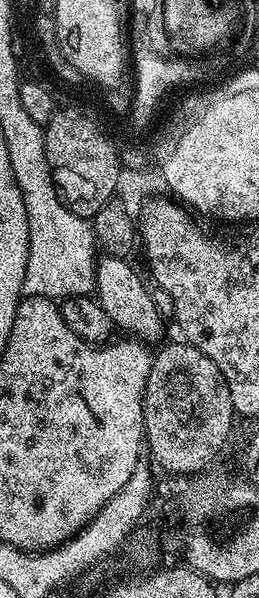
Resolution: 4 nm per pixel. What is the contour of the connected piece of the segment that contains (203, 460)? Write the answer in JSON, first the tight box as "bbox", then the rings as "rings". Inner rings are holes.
{"bbox":[144,341,235,477],"rings":[[[186,341],[165,346],[154,354],[145,384],[144,425],[152,460],[178,477],[204,472],[226,443],[235,411],[230,388],[215,363]]]}

